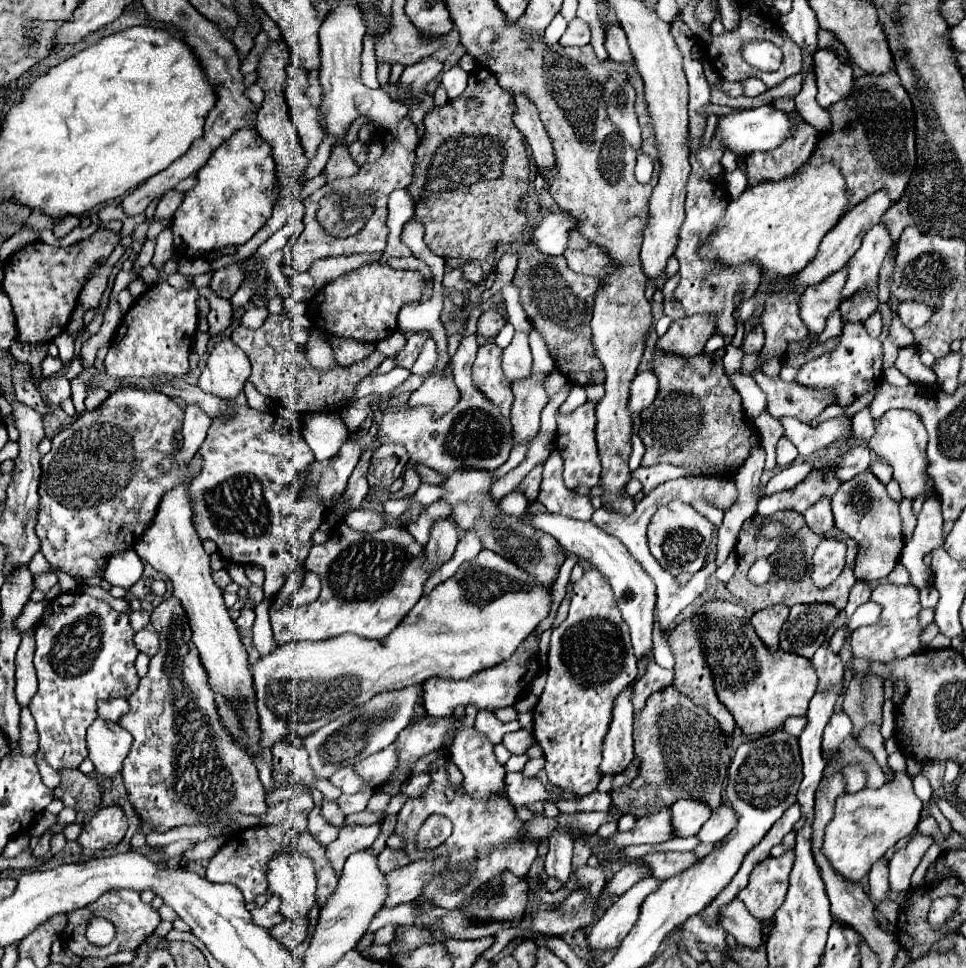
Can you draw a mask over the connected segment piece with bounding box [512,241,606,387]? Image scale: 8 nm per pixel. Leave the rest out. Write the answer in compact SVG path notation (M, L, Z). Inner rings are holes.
M524 241L520 245L520 261L516 275L512 279L514 287L520 291L522 309L528 313L530 323L536 331L540 331L542 339L546 341L548 353L554 359L556 371L560 371L568 381L576 385L594 385L604 383L604 367L600 359L594 355L592 347L592 307L594 295L600 289L602 281L596 281L588 275L574 273L562 255L546 255L536 249L532 241Z

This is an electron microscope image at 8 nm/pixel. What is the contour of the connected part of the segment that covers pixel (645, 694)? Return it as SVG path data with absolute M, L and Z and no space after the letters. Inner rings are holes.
M650 659L646 673L644 673L644 675L636 681L636 685L634 685L634 693L632 693L634 713L638 713L638 711L646 705L646 699L648 699L654 691L666 689L666 687L672 683L672 679L674 679L674 673L672 673L672 671L662 669L656 661Z

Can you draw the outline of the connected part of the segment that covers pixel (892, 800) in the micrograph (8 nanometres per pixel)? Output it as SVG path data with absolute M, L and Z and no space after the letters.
M896 773L894 781L880 789L862 789L860 793L840 795L836 799L834 817L824 829L822 853L838 875L858 882L898 839L914 833L922 807L924 803L914 795L912 779L906 773Z

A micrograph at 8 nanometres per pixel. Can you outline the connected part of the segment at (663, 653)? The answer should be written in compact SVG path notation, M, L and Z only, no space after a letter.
M656 625L656 629L654 629L654 659L656 659L662 667L666 667L666 669L672 669L672 665L674 665L672 651L670 651L670 647L668 647L666 637L660 637L658 625Z

